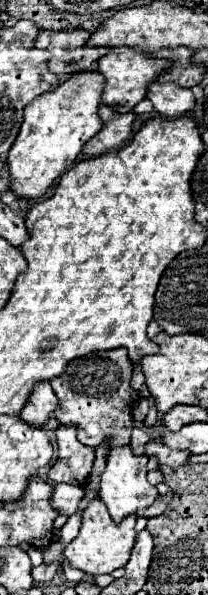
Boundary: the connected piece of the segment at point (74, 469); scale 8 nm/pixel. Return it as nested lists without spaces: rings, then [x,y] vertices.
[[[59,426],[55,430],[57,434],[57,462],[49,470],[49,478],[57,482],[67,482],[73,486],[85,486],[87,476],[91,474],[95,450],[83,446],[77,436],[75,428],[71,426]]]

